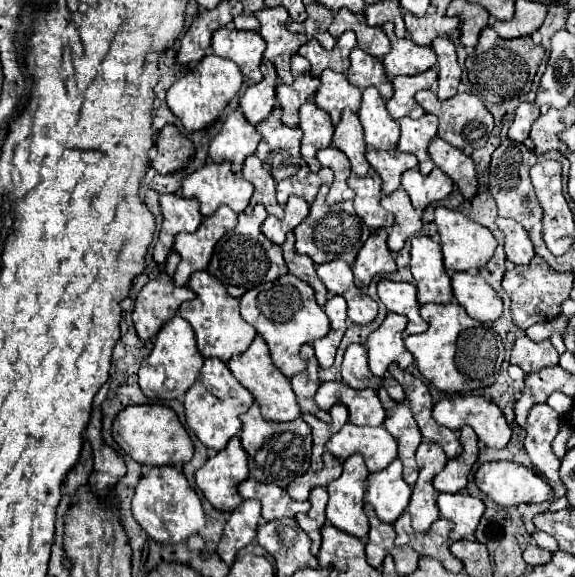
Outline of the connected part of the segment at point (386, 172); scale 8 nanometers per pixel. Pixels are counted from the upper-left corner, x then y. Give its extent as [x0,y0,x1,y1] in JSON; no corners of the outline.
[365,149,417,195]

